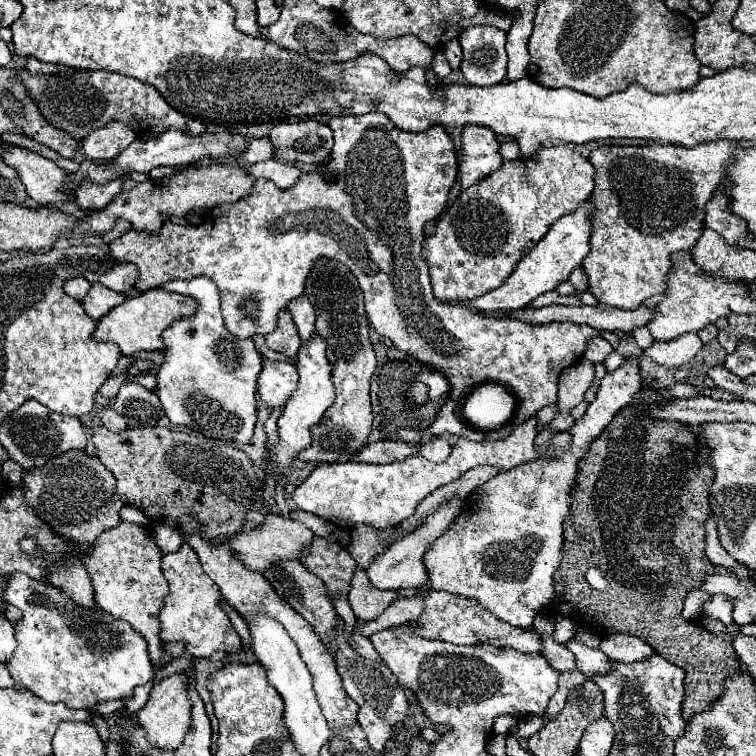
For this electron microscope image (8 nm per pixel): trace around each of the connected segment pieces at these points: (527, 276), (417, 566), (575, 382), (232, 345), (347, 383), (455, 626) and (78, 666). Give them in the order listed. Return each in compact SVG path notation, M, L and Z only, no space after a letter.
M589 198L585 200L585 204L577 206L577 210L561 216L557 222L551 224L549 232L545 234L545 238L515 266L513 274L495 290L465 302L467 306L473 306L485 314L491 312L507 312L507 310L517 310L517 308L525 308L533 298L537 298L543 292L549 292L553 288L557 288L561 282L567 280L567 276L581 266L583 258L589 254L591 246L589 246L589 234L593 234L593 226L589 226L589 210L593 210L593 204L589 202Z
M453 498L447 504L439 506L437 512L433 516L429 516L413 534L393 542L391 546L385 548L383 554L379 554L371 566L367 568L367 576L369 582L377 588L377 590L399 590L399 588L419 588L427 582L427 572L423 566L423 554L429 550L429 546L453 524L455 516L461 512L463 508L463 500Z
M579 360L573 366L563 370L563 374L559 378L559 402L557 402L559 414L535 438L535 442L541 450L549 450L553 434L569 430L573 426L575 420L569 416L569 410L575 408L583 400L583 394L589 390L593 380L595 380L595 364L589 360Z
M193 278L193 280L171 280L161 286L167 292L177 292L197 300L197 314L193 318L181 318L165 330L161 340L165 342L163 364L157 370L157 396L163 404L163 410L171 424L189 426L195 432L201 432L209 438L221 440L235 440L235 442L249 442L253 436L253 428L257 422L257 376L261 372L261 354L255 350L251 338L239 340L233 338L231 332L223 326L223 316L219 310L219 290L209 278Z
M317 258L313 262L311 274L305 284L305 294L315 306L315 330L321 334L337 354L337 362L333 368L333 384L335 384L335 402L325 410L321 424L313 426L313 442L309 448L297 454L301 462L341 462L351 458L357 450L367 444L367 436L371 430L373 414L369 402L369 378L375 372L377 360L373 354L373 346L369 342L369 320L363 308L361 288L351 274L351 270L333 258Z
M429 590L425 594L425 610L413 622L409 622L413 632L427 640L441 640L453 644L493 644L493 646L509 646L521 652L541 652L541 640L535 630L515 628L499 618L495 618L487 608L483 608L475 598L465 598L441 590Z
M13 574L9 578L5 596L7 604L23 612L21 622L15 624L17 648L7 662L7 670L13 680L23 688L31 690L45 702L63 702L69 708L93 708L97 702L127 698L135 686L141 686L153 678L153 664L149 660L147 642L137 634L127 622L115 620L101 608L81 608L69 598L59 594L59 590L43 580L33 580L25 574Z

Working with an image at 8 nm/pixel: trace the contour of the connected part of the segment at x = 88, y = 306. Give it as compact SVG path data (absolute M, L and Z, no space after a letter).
M93 284L91 290L87 292L87 296L81 300L85 312L93 318L93 320L99 320L103 314L107 314L113 306L121 304L125 300L125 294L119 294L119 292L113 292L109 288L105 288L103 284Z

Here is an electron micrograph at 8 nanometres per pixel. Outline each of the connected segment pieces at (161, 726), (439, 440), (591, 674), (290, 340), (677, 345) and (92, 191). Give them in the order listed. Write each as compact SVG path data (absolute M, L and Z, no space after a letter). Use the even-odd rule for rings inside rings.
M173 674L169 678L163 678L153 686L147 704L135 714L151 746L157 746L159 750L177 750L181 746L191 722L191 702L187 698L185 688L187 688L187 678L183 674Z
M431 436L429 442L423 442L421 444L421 450L419 454L427 460L433 460L433 462L443 462L447 460L451 452L451 446L449 446L449 440L447 436Z
M575 638L567 642L567 648L575 654L577 668L585 674L587 680L593 680L595 676L611 672L611 660L601 650L587 648L585 644L579 644Z
M281 310L277 328L275 328L275 332L265 336L265 344L267 344L267 348L271 348L275 352L281 352L289 358L297 356L297 350L301 346L301 338L297 334L297 326L293 324L293 318L291 318L289 310Z
M685 334L669 342L653 342L653 346L645 350L645 354L665 368L679 368L691 362L701 348L703 342L697 334Z
M121 178L107 184L85 182L75 190L75 204L81 210L101 210L121 192Z

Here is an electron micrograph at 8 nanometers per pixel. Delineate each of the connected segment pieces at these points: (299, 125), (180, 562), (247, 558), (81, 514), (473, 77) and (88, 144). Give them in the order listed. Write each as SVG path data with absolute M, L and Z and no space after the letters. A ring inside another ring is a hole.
M315 120L277 124L269 140L275 148L273 160L281 164L323 164L333 148L333 134L327 124Z
M183 544L177 552L173 554L165 554L161 560L161 568L165 574L165 580L169 582L169 596L165 598L165 604L159 612L159 620L161 620L161 640L167 642L185 642L187 644L187 654L191 656L203 656L209 658L211 654L223 650L223 652L237 652L241 648L241 638L237 636L229 616L223 612L221 608L221 592L217 588L217 584L203 572L197 552L189 546Z
M269 512L269 518L265 518L265 522L261 526L257 526L257 530L243 530L243 532L231 536L229 546L233 546L237 550L237 556L241 558L241 562L245 562L245 566L249 566L249 570L263 572L269 564L299 558L301 548L311 544L311 538L313 538L313 532L309 528L305 528L303 524L299 524L295 520L285 520L279 514Z
M65 452L53 458L43 468L33 468L23 474L25 500L39 518L53 526L59 534L75 540L79 546L89 546L97 540L101 530L115 528L119 520L119 510L125 506L115 492L113 474L95 458L85 452Z
M473 26L459 36L463 48L461 72L473 86L493 86L505 80L505 32L493 26Z
M109 122L83 140L83 150L91 160L113 160L135 140L135 132L123 122Z

